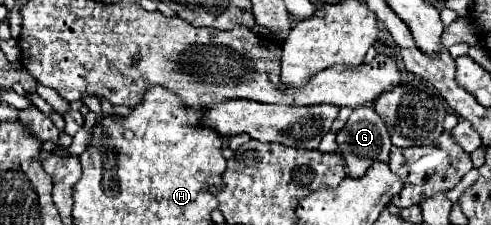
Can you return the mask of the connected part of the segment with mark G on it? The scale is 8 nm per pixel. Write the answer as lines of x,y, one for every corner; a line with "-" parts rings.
357,107
337,133
337,145
349,175
355,179
361,177
373,161
381,161
381,155
389,155
391,137
373,107

